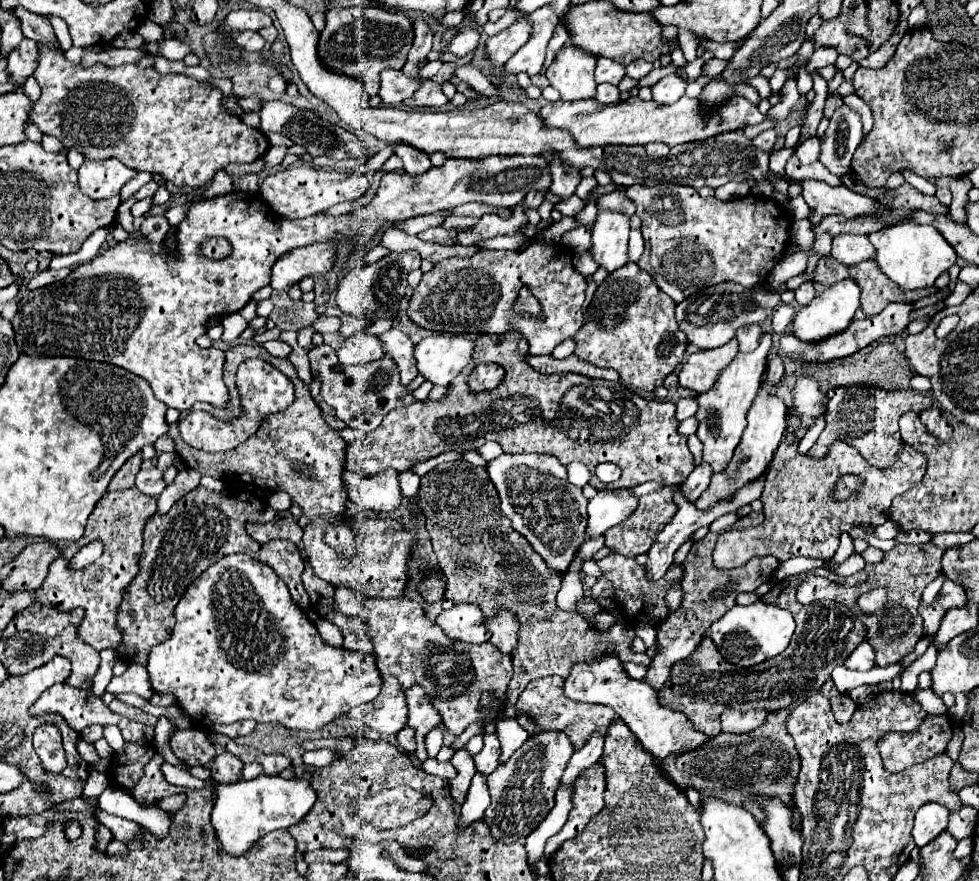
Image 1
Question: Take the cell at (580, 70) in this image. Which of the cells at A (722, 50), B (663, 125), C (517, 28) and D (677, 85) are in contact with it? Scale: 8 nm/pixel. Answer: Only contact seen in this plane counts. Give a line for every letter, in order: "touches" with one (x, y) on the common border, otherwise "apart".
A: apart
B: touches (576, 100)
C: apart
D: apart

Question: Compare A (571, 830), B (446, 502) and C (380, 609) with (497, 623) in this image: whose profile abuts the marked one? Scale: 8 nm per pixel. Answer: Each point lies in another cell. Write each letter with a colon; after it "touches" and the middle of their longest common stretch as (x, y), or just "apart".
A: apart
B: touches (517, 620)
C: touches (497, 649)

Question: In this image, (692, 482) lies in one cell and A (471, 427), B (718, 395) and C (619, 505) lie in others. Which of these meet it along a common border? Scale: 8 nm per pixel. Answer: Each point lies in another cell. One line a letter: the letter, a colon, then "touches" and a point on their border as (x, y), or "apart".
A: touches (687, 476)
B: touches (709, 466)
C: apart

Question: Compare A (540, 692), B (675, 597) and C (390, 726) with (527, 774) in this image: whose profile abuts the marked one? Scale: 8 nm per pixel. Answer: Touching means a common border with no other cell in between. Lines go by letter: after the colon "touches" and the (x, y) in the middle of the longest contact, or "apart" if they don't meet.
A: touches (557, 730)
B: apart
C: apart

